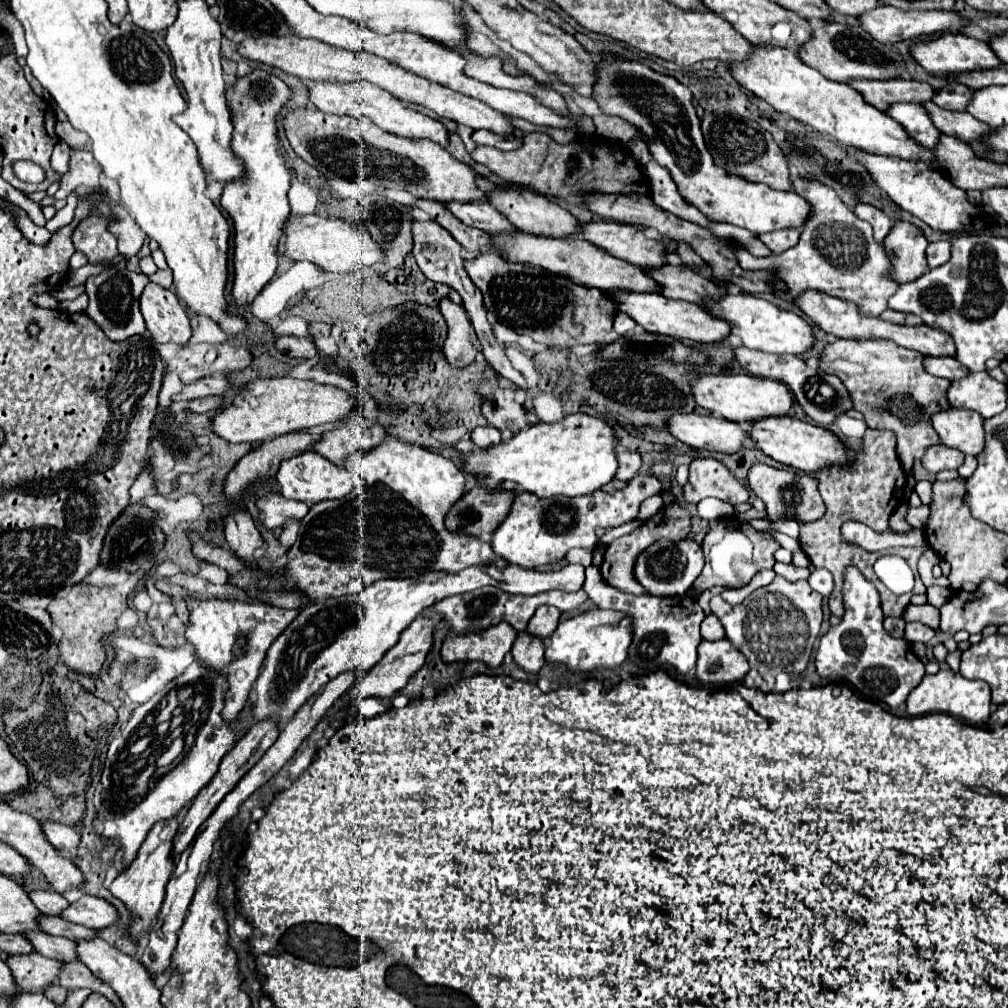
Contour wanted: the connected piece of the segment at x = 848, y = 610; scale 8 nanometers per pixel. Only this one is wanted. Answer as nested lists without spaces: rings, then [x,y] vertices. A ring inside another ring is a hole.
[[[847,566],[843,572],[843,608],[845,614],[841,624],[831,626],[819,640],[815,656],[819,676],[829,682],[847,682],[861,698],[869,702],[887,704],[889,708],[901,706],[909,692],[925,676],[925,664],[915,656],[913,646],[905,638],[893,638],[887,634],[883,628],[885,614],[881,610],[879,592],[857,570],[857,566]]]

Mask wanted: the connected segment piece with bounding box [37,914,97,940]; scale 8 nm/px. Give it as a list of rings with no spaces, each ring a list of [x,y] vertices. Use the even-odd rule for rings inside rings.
[[[41,914],[41,920],[37,920],[41,924],[41,930],[47,932],[47,934],[53,934],[53,936],[63,936],[63,938],[93,938],[97,936],[95,930],[91,928],[83,928],[79,924],[71,924],[71,922],[65,922],[57,916],[43,916]]]

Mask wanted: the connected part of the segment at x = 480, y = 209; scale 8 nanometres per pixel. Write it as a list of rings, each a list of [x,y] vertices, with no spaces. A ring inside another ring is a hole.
[[[449,202],[445,204],[449,212],[453,212],[455,218],[459,218],[463,224],[485,230],[485,232],[511,232],[515,230],[509,220],[493,210],[489,202]]]

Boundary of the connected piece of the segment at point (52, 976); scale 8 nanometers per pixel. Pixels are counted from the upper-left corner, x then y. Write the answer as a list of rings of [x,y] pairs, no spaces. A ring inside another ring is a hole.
[[[37,952],[25,956],[9,956],[5,962],[11,970],[11,976],[23,992],[43,992],[49,984],[57,980],[61,964],[57,960],[45,958]]]

